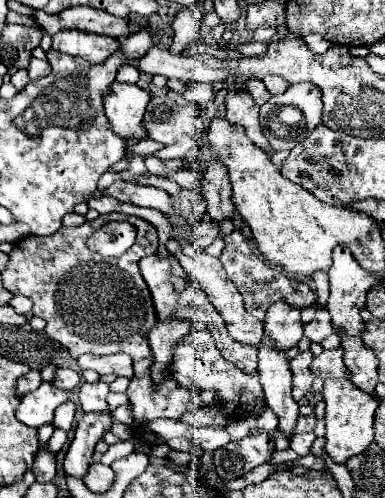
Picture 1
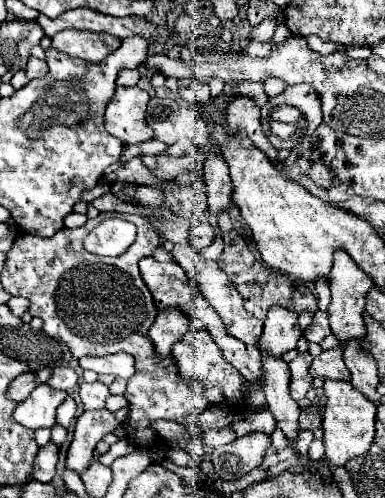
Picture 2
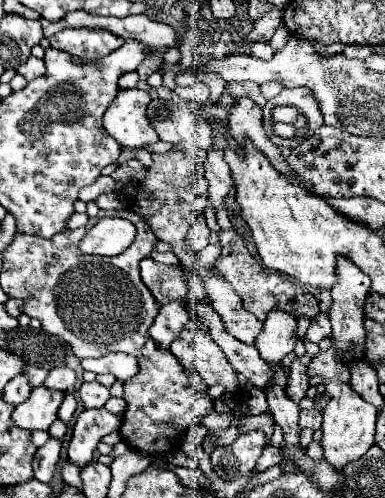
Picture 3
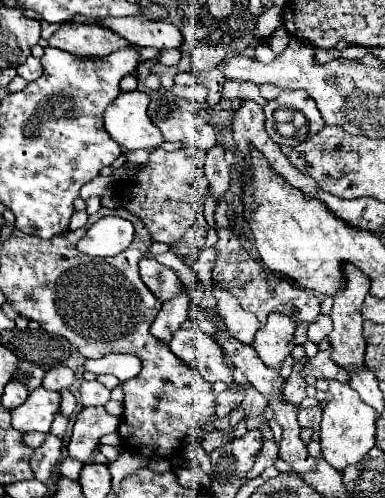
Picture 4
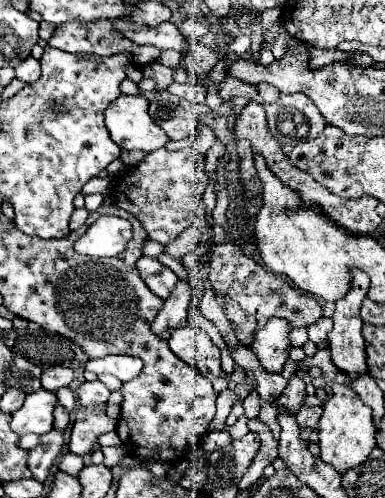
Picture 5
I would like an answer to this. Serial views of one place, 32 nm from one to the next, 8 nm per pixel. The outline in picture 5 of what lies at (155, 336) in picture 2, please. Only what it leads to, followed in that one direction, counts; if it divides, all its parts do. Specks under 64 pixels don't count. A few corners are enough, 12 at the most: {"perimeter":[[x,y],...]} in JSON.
{"perimeter":[[178,280],[152,322],[152,332],[180,328],[188,318],[190,286]]}

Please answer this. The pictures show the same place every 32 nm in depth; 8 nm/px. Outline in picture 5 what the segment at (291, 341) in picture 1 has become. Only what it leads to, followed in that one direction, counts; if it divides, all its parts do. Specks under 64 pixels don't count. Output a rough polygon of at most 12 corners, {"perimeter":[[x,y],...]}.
{"perimeter":[[274,316],[250,348],[270,372],[292,350],[292,324]]}

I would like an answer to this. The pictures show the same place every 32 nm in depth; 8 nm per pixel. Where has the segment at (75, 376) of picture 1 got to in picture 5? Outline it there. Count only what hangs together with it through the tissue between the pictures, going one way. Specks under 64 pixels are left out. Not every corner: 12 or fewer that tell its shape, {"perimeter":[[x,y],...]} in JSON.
{"perimeter":[[52,366],[42,374],[42,388],[56,392],[70,386],[74,372]]}

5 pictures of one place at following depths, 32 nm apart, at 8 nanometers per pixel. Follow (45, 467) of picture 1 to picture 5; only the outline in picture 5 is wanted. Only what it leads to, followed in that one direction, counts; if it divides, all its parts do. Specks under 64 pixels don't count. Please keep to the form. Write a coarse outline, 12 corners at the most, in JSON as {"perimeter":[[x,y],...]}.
{"perimeter":[[50,430],[30,450],[32,476],[46,482],[62,456],[62,434]]}

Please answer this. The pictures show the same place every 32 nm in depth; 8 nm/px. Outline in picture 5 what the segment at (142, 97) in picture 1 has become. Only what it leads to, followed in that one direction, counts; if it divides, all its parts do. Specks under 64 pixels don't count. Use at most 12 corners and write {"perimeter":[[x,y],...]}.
{"perimeter":[[122,94],[104,110],[110,138],[152,152],[168,138],[148,116],[144,94]]}

